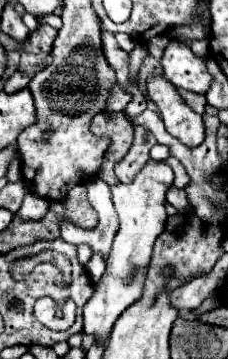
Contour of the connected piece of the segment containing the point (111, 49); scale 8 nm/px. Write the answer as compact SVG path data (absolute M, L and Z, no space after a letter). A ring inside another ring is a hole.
M102 31L102 49L104 49L108 63L116 69L116 77L118 77L118 83L122 85L122 89L128 93L136 91L138 85L130 77L130 53L120 49L114 35L108 31Z

